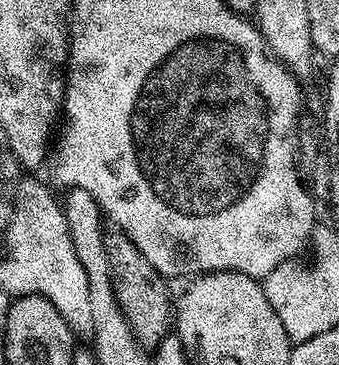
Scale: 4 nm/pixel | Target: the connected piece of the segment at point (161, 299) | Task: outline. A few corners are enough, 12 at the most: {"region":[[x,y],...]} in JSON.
{"region":[[122,231],[104,234],[113,293],[145,349],[173,323],[168,280]]}

